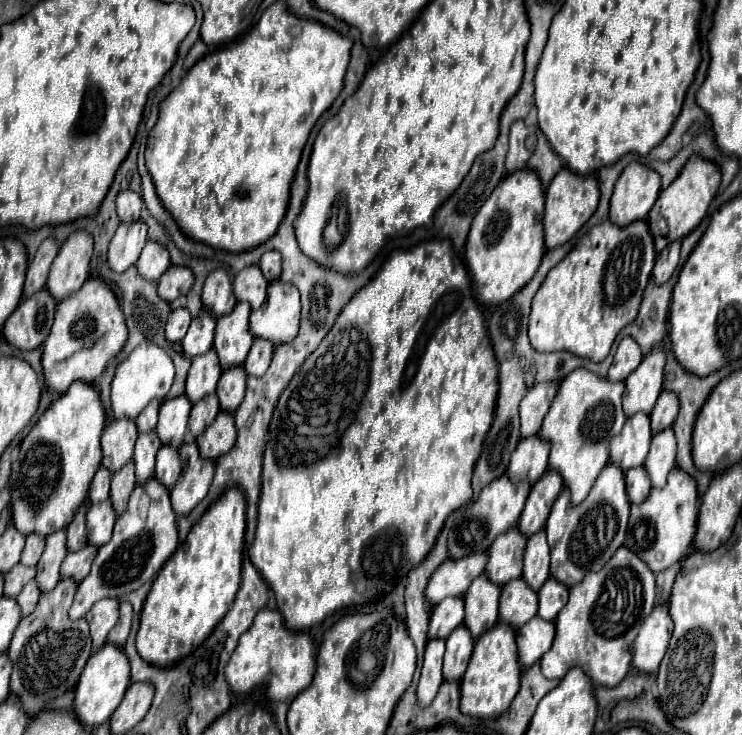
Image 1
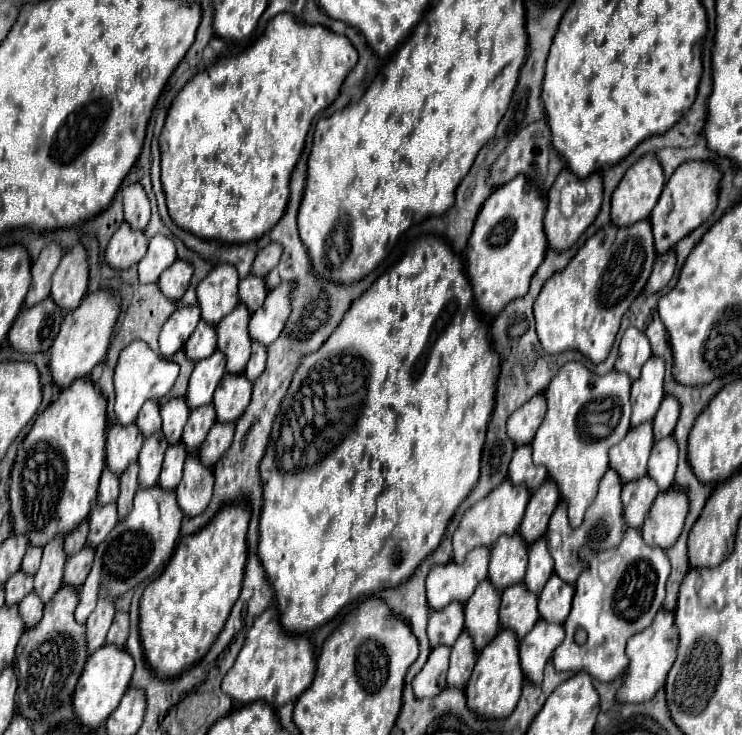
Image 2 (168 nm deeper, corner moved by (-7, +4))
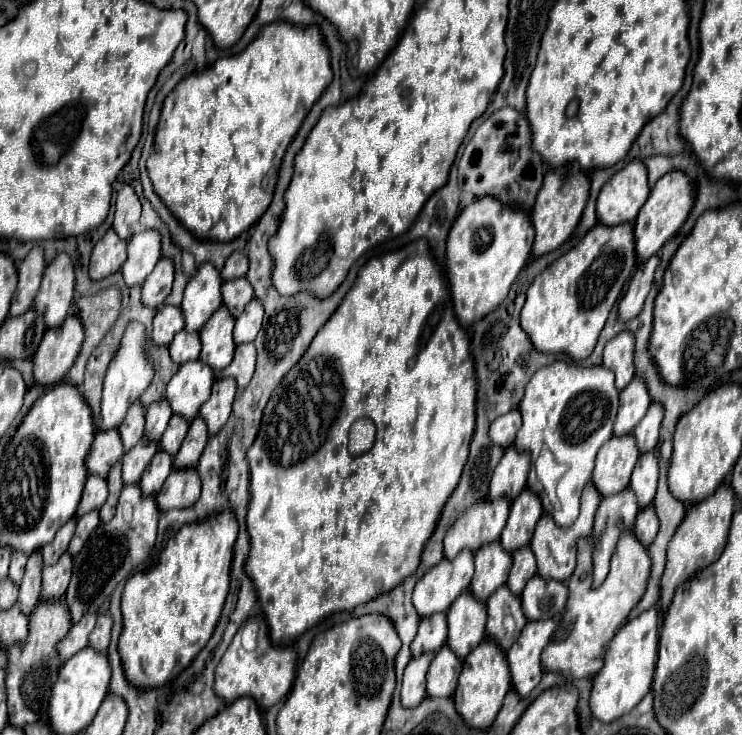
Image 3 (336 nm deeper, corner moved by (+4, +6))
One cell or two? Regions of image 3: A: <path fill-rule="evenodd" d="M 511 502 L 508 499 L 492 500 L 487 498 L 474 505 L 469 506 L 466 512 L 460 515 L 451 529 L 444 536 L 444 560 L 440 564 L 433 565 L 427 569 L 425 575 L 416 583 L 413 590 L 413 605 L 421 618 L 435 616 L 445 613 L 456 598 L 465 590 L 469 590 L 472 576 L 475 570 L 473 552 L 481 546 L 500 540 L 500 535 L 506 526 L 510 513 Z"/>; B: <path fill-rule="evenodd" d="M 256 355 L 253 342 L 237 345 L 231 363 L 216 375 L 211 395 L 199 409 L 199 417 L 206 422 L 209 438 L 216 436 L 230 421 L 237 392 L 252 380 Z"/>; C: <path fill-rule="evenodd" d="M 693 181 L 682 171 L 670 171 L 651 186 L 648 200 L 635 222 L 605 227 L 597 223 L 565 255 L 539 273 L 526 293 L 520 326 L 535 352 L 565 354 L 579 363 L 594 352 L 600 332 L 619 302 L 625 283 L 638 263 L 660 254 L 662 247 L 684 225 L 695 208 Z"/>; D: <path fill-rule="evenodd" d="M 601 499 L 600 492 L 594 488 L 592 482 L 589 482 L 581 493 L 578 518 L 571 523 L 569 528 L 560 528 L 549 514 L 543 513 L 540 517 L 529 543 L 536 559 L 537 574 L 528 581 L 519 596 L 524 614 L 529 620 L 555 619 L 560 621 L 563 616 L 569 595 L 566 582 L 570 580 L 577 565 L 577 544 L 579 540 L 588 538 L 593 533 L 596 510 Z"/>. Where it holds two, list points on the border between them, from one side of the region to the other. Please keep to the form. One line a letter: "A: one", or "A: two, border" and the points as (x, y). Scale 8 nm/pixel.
A: two, border (472, 552), (465, 547), (450, 560), (444, 558)
B: two, border (216, 378), (231, 377), (235, 381), (235, 387), (238, 390)
C: two, border (633, 224), (634, 249), (638, 262)
D: two, border (537, 574), (542, 577), (562, 580), (565, 583)

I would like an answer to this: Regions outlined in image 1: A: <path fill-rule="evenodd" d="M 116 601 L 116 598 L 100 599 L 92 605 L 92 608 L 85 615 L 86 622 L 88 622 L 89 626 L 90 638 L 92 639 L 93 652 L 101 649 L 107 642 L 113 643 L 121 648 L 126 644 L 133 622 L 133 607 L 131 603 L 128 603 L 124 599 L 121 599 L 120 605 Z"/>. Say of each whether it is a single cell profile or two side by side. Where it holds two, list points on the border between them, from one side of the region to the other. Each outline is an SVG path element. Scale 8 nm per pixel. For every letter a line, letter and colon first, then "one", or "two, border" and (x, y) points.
A: two, border (119, 605), (117, 621), (108, 631), (106, 635), (107, 641)

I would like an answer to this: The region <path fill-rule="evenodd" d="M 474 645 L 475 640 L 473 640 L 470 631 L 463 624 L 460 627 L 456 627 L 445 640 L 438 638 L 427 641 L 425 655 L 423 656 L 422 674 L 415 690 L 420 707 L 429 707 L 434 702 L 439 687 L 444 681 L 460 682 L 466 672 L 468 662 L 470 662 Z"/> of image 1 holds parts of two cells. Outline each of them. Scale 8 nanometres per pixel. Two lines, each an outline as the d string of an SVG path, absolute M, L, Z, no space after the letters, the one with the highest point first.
M465 625L456 627L445 639L445 655L443 657L442 674L445 681L460 682L466 672L473 652L475 640Z
M438 638L427 641L425 655L423 656L422 674L415 690L420 707L429 707L434 702L440 685L445 681L442 674L444 655L444 639Z

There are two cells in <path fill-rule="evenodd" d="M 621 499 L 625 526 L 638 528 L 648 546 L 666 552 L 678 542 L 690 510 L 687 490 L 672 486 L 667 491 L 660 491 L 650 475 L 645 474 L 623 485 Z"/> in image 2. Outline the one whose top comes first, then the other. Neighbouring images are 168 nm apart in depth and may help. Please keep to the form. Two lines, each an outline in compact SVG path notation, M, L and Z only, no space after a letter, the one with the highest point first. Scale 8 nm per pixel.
M648 474L625 483L621 493L625 526L641 528L659 492L657 483Z
M672 486L654 499L639 528L645 543L668 551L678 542L690 510L687 490Z

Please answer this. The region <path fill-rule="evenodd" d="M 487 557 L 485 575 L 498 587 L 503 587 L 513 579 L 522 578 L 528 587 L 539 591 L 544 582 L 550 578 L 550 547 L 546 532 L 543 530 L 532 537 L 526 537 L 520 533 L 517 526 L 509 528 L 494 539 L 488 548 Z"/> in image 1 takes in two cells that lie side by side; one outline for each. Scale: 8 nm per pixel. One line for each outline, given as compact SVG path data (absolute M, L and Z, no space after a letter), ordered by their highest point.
M517 526L498 535L487 551L485 575L488 579L503 587L513 579L521 578L526 545L527 537L520 533Z
M543 530L527 537L523 555L523 572L521 578L534 591L539 591L544 582L550 578L550 547L546 532Z

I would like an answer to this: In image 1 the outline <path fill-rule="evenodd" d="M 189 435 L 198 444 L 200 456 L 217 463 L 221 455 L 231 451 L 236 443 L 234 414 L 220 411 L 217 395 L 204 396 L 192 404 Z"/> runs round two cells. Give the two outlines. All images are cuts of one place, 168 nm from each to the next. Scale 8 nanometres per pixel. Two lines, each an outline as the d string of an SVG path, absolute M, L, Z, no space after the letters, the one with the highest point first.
M217 395L204 396L198 403L192 404L189 417L189 435L195 439L212 424L212 420L220 413L219 399Z
M220 411L219 415L212 420L212 424L209 424L209 427L194 440L198 444L200 456L217 463L221 455L232 450L236 437L233 412Z

